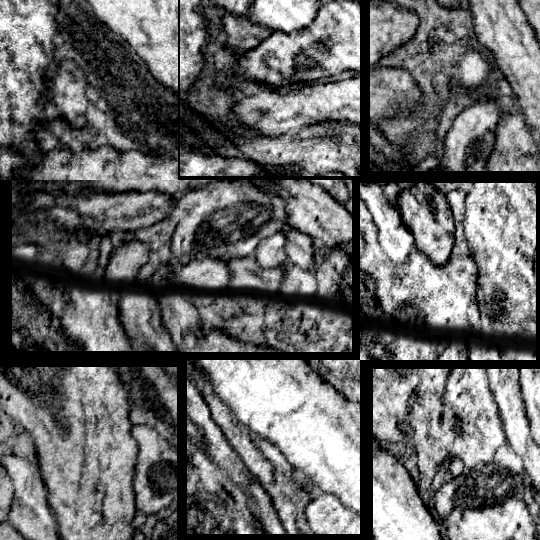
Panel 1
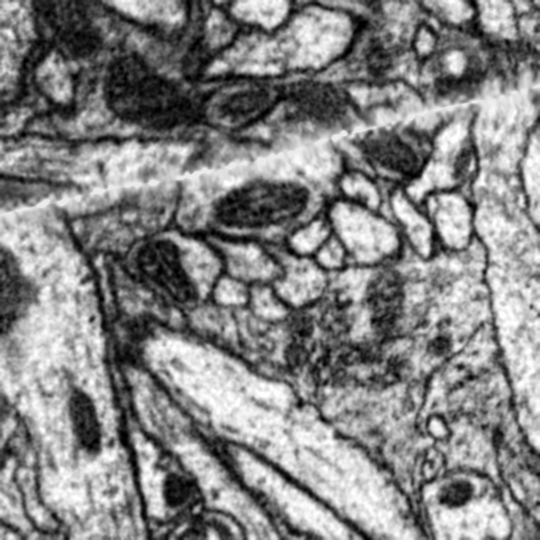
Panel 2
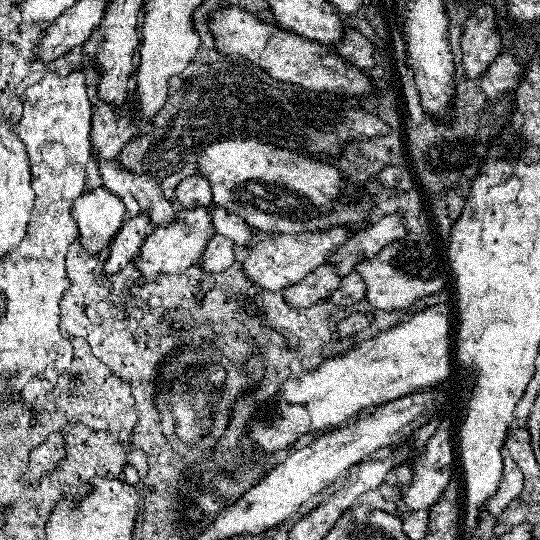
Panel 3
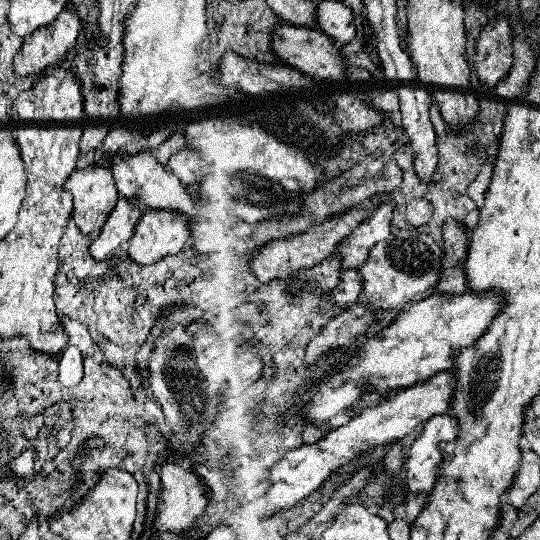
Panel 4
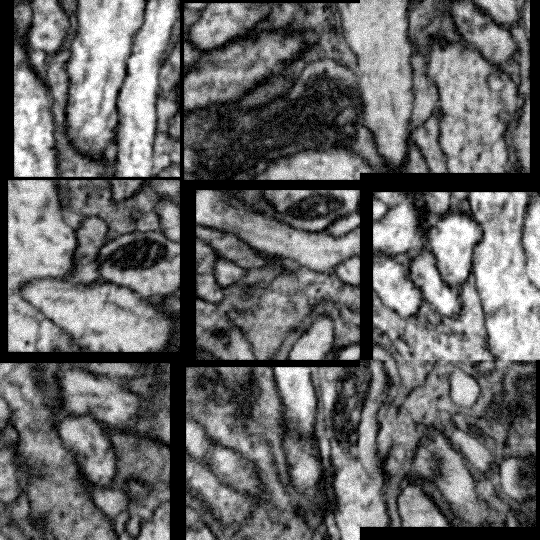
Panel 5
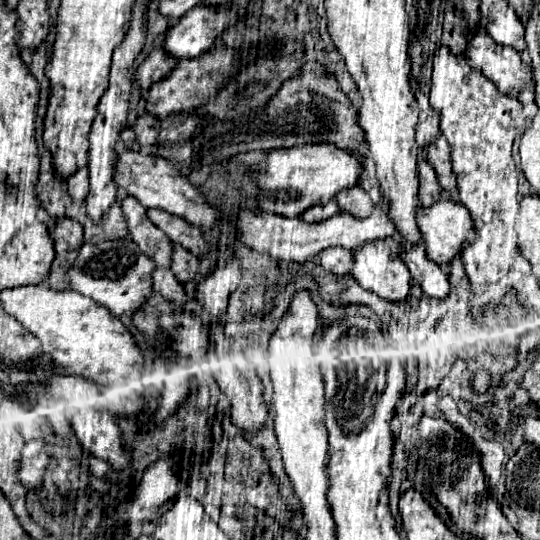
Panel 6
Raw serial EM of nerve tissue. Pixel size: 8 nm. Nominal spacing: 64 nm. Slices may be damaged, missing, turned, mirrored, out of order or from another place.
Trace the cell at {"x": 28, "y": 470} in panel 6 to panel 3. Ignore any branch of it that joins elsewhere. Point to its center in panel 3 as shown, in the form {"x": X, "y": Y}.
{"x": 510, "y": 488}

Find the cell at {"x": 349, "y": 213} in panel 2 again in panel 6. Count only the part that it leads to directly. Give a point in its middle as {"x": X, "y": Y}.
{"x": 378, "y": 267}

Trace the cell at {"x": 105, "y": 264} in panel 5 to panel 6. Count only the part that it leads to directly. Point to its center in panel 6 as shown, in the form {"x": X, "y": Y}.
{"x": 116, "y": 274}

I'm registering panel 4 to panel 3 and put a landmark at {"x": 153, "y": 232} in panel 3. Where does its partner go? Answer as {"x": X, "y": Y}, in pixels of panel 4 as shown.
{"x": 147, "y": 207}

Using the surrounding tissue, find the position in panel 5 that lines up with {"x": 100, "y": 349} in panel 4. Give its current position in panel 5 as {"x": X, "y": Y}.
{"x": 430, "y": 370}

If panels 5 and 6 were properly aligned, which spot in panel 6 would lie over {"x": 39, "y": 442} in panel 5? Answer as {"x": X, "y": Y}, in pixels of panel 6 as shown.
{"x": 61, "y": 437}

